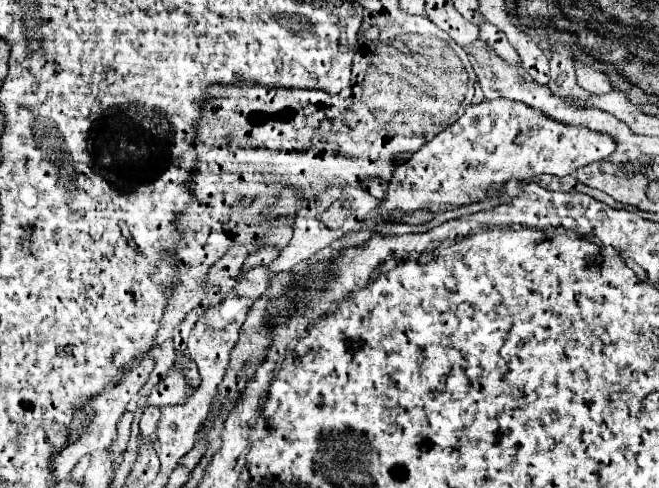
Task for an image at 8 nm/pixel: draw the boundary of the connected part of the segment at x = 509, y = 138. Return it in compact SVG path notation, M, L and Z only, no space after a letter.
M506 98L486 100L468 106L454 124L426 142L406 164L396 168L378 210L362 220L360 230L374 232L380 222L392 222L394 212L402 216L416 210L446 212L484 202L494 194L502 194L504 184L512 178L532 180L542 174L568 176L582 166L608 158L614 148L616 142L608 134L554 122L522 102Z

